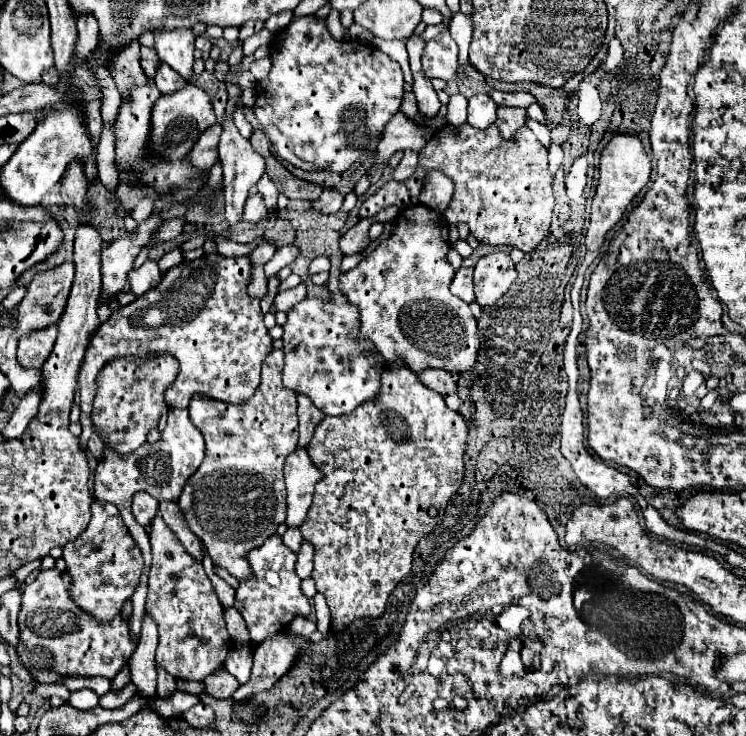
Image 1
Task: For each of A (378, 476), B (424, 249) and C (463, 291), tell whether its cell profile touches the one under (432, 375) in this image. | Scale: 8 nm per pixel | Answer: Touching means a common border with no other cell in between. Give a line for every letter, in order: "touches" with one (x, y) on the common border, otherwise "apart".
A: touches (426, 386)
B: touches (437, 368)
C: apart

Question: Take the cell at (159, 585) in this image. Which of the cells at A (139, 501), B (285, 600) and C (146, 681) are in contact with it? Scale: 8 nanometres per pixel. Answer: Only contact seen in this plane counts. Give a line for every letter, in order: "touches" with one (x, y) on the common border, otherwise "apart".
A: touches (155, 517)
B: touches (211, 584)
C: touches (158, 635)

